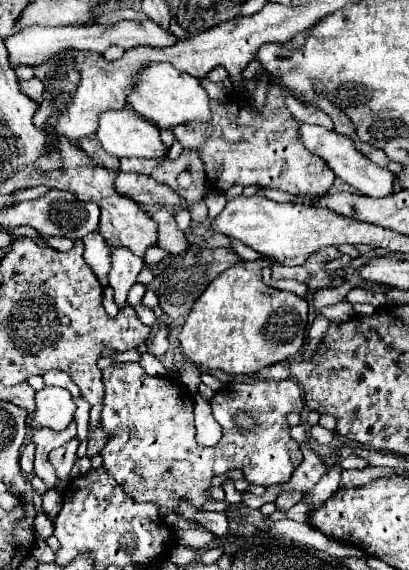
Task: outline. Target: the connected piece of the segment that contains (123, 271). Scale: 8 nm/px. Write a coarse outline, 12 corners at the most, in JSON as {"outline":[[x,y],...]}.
{"outline":[[111,250],[109,284],[119,308],[143,270],[131,250]]}

